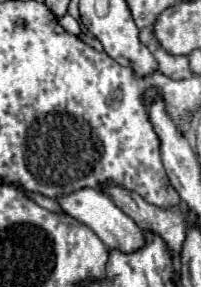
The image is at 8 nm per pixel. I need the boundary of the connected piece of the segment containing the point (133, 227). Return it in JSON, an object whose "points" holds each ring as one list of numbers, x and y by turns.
{"points":[[84,189,84,191,74,191,72,195,64,195,64,199,58,199,58,203,62,205,62,209,66,211,66,215,78,219,80,223,86,223,90,229,94,229,94,233,104,241,104,245,110,251,122,251,122,253,136,253,138,249,148,245,148,239,144,235,144,231,136,225,134,219,130,219,124,211,120,211,112,199,104,193,92,191,92,189]]}

